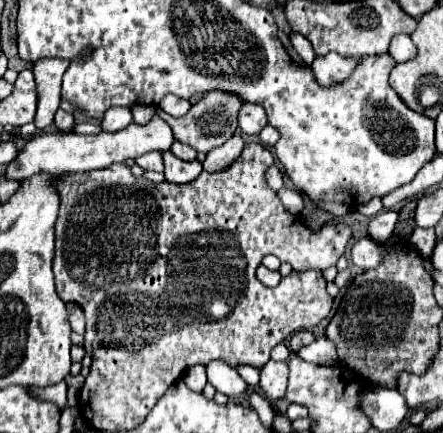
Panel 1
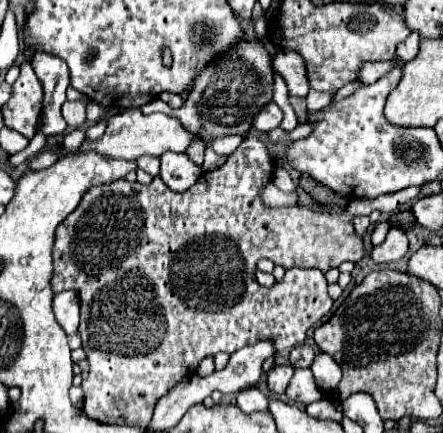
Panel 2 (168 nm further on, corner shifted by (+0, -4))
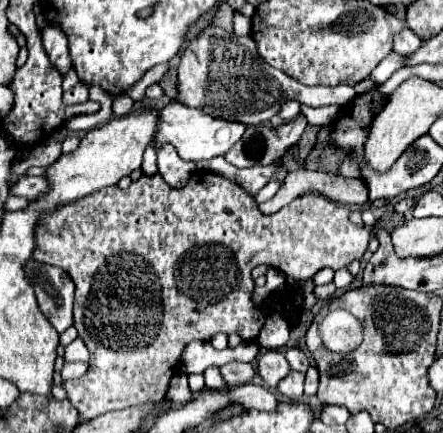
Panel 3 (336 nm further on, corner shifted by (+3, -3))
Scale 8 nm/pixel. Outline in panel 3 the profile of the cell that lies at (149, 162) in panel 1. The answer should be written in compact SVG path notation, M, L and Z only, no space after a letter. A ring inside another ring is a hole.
M147 147L145 153L143 153L143 163L141 163L141 169L145 175L155 175L157 173L157 157L155 157L155 147Z

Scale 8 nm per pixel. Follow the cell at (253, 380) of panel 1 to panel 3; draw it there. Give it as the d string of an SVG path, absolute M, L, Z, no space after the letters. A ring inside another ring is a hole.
M281 317L267 319L267 325L263 327L263 333L257 337L257 345L263 351L273 351L283 347L289 341L289 325Z

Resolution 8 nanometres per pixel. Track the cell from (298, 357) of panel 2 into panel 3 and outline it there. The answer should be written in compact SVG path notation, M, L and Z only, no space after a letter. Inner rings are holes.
M289 347L289 349L285 351L285 357L287 357L287 361L289 361L291 369L301 371L301 373L305 373L305 371L309 369L309 359L307 359L307 355L305 355L301 349Z

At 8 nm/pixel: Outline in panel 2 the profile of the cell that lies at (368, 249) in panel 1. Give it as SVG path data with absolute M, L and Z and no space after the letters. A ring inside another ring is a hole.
M390 228L382 246L372 248L374 262L394 262L408 252L408 236L400 228Z

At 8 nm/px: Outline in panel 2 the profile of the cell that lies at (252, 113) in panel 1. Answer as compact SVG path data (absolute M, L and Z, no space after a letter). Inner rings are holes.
M272 102L272 104L264 106L264 108L260 110L260 114L254 118L254 128L262 130L262 132L274 130L274 128L278 128L278 126L280 126L282 118L284 118L284 112L280 110L280 106L278 106L278 104L274 104L274 102Z

